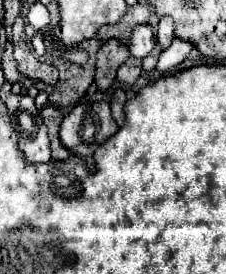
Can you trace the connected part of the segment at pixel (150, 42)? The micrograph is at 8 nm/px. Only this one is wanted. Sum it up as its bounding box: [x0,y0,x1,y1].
[130,23,156,59]

